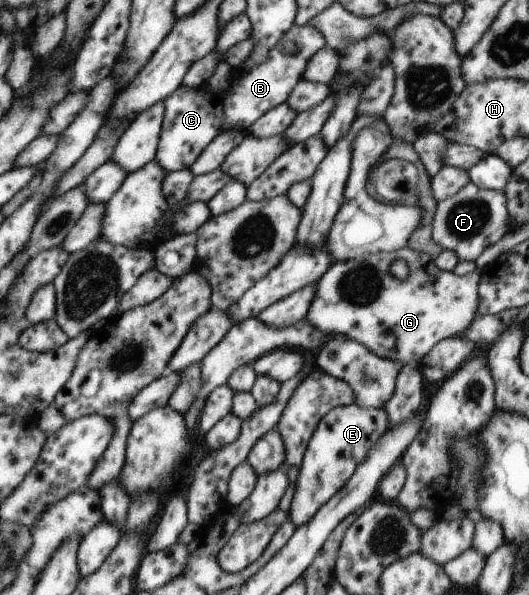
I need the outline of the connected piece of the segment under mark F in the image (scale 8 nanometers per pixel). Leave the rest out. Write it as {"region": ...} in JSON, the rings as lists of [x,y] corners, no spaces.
{"region":[[[470,182],[454,196],[437,201],[437,211],[431,227],[436,244],[456,253],[460,261],[474,261],[488,246],[496,244],[511,230],[504,191],[481,189]]]}

